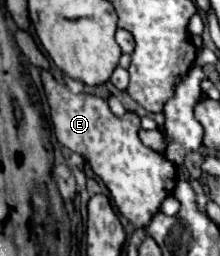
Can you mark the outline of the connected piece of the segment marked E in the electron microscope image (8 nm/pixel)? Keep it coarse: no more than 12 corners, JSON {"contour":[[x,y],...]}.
{"contour":[[42,82],[58,142],[88,160],[120,214],[146,228],[176,166],[140,118]]}

